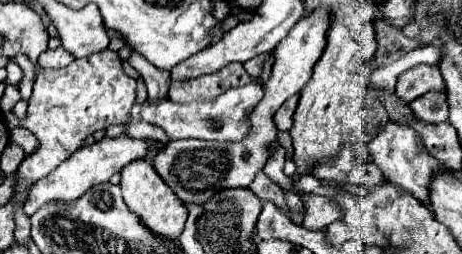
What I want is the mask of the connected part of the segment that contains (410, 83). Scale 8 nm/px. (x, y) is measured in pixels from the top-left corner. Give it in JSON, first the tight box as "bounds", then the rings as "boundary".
{"bounds":[396,65,446,101],"boundary":[[[416,65],[408,71],[404,71],[402,75],[398,75],[398,83],[396,83],[396,93],[404,99],[404,101],[414,101],[416,97],[432,91],[432,89],[438,89],[442,91],[446,85],[444,85],[444,79],[440,75],[440,69],[434,67],[434,65]]]}

